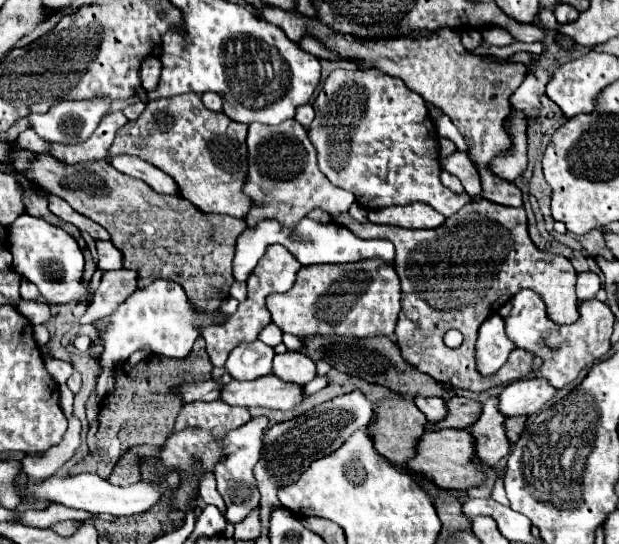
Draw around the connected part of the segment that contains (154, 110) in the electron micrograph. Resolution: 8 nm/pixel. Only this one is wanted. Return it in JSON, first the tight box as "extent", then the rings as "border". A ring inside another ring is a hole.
{"extent":[109,94,251,218],"border":[[[197,94],[149,100],[137,122],[117,130],[109,158],[119,154],[139,156],[167,172],[179,186],[183,198],[203,212],[245,218],[251,200],[241,192],[247,176],[247,124],[229,120],[223,112],[209,112]],[[169,116],[173,124],[169,124]]]}

